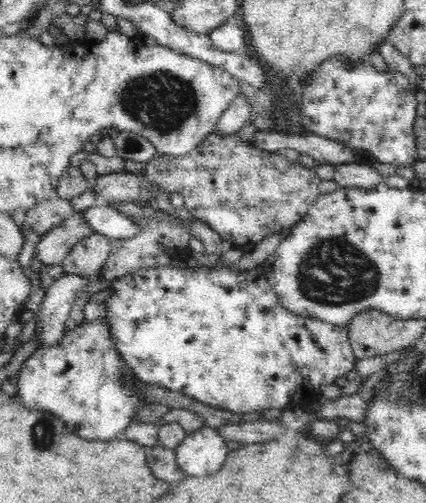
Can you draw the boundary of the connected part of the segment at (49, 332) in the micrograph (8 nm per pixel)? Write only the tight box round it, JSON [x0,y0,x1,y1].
[36,273,102,346]

